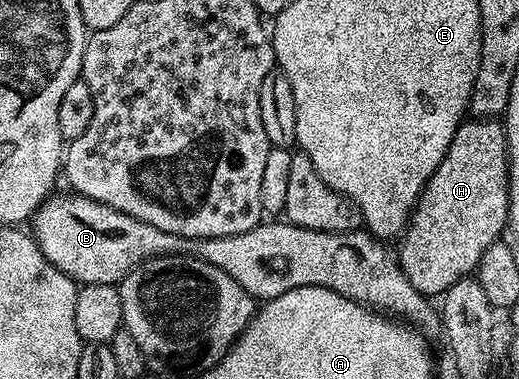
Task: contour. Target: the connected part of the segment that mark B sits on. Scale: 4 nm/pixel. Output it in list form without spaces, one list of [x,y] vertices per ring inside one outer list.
[[[68,194],[69,196],[50,195],[31,217],[31,235],[49,262],[67,274],[78,285],[83,284],[115,284],[120,285],[127,273],[137,267],[142,260],[151,260],[155,256],[194,256],[196,260],[207,262],[223,274],[231,274],[243,290],[253,297],[254,301],[264,302],[279,298],[279,294],[287,294],[296,288],[326,288],[332,292],[351,298],[356,304],[363,304],[390,318],[403,318],[404,323],[414,327],[426,338],[440,337],[443,329],[441,318],[436,307],[431,305],[430,297],[424,296],[411,282],[407,282],[407,274],[403,274],[398,257],[388,252],[386,245],[367,230],[351,232],[324,232],[311,230],[303,226],[295,226],[288,222],[281,224],[256,224],[251,230],[243,230],[243,234],[231,234],[227,238],[207,238],[196,240],[179,234],[171,234],[159,230],[159,226],[151,226],[142,220],[131,218],[131,214],[123,214],[103,202],[95,202],[86,196]]]

